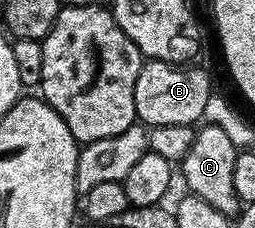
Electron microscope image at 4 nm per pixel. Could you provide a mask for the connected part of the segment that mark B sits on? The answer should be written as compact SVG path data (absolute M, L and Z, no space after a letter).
M149 59L141 62L138 81L134 81L134 109L137 120L151 129L158 125L191 127L203 120L206 101L214 94L208 75L197 65L177 65Z

